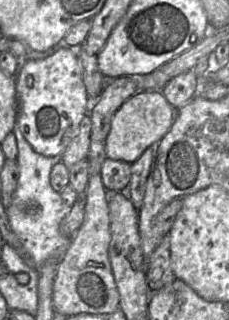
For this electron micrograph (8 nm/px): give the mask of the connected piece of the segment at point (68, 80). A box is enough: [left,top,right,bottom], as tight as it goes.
[16,45,91,159]

